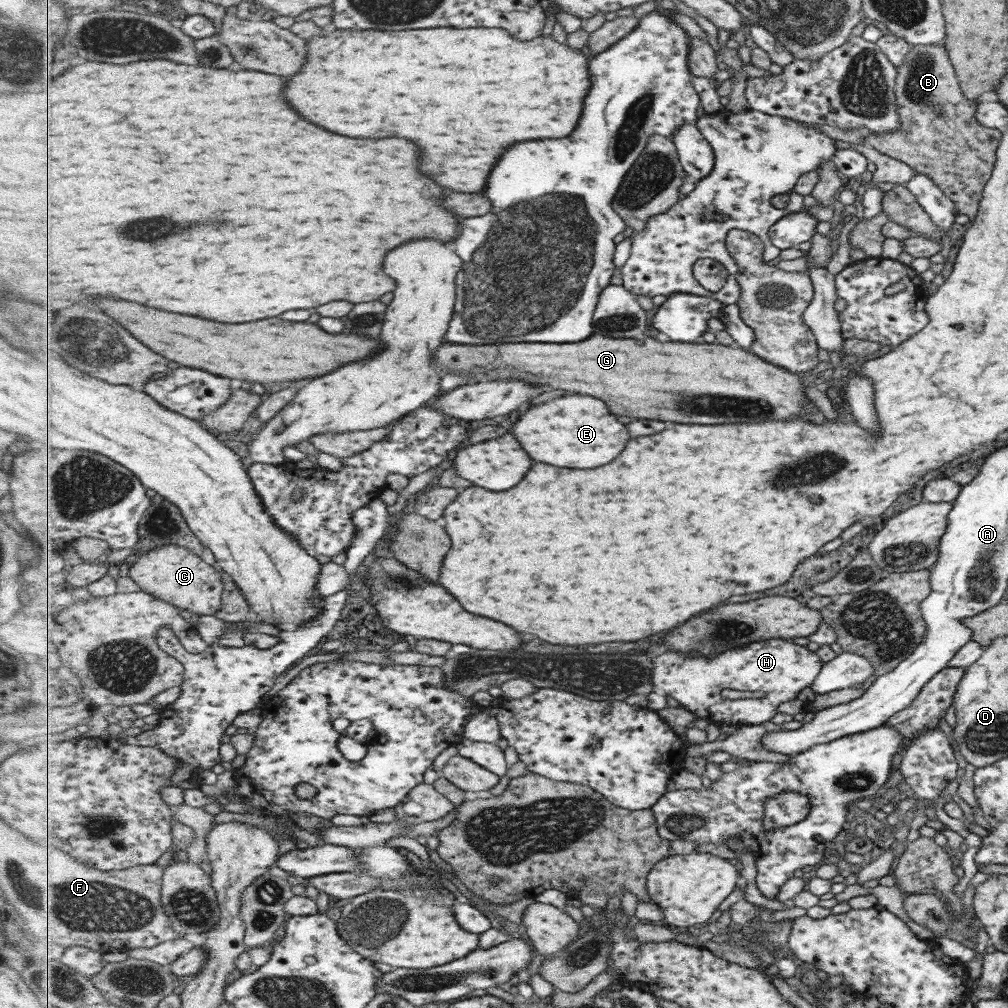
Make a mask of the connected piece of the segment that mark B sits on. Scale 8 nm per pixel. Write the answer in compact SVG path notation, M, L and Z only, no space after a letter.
M913 45L908 48L901 66L896 67L894 97L900 128L878 134L856 130L856 138L863 146L903 162L933 181L933 184L954 204L958 214L966 214L971 222L976 215L985 181L990 177L995 162L995 149L1001 136L1000 129L985 128L974 119L976 103L967 100L958 85L958 77L948 60L943 45Z

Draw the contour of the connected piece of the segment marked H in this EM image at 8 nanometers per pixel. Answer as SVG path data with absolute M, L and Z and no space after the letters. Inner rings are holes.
M765 639L753 642L741 648L722 652L715 657L665 651L654 659L654 664L653 682L657 691L663 690L663 694L673 696L685 709L694 713L698 718L737 727L758 725L765 720L771 720L777 714L777 708L783 702L789 702L789 700L795 700L795 698L805 698L811 682L821 668L821 660L817 652L809 652L809 650L805 650L805 645L800 646L785 639ZM729 689L733 691L763 692L765 696L762 699L731 700L725 694Z

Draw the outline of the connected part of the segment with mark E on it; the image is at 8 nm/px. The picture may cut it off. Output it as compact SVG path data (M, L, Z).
M579 394L563 396L529 408L519 416L511 432L517 436L517 440L521 440L521 444L525 444L525 450L529 456L533 456L533 460L559 468L597 468L609 464L631 440L625 424L621 424L615 414L609 414L603 400Z

